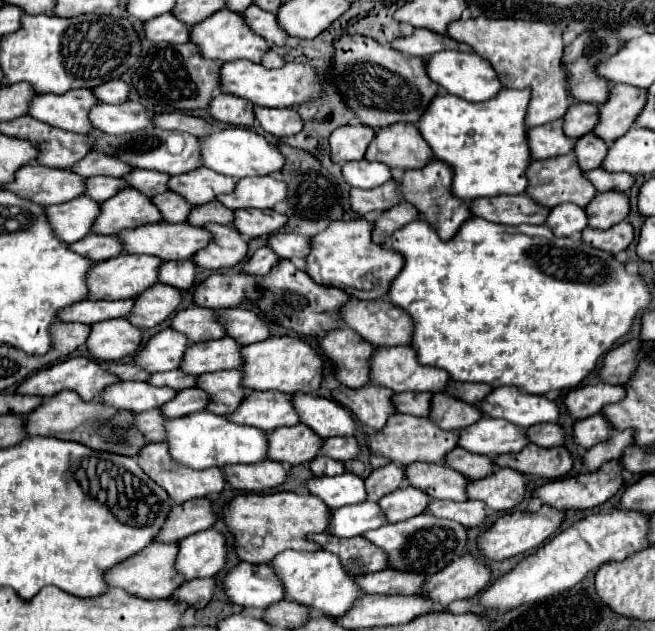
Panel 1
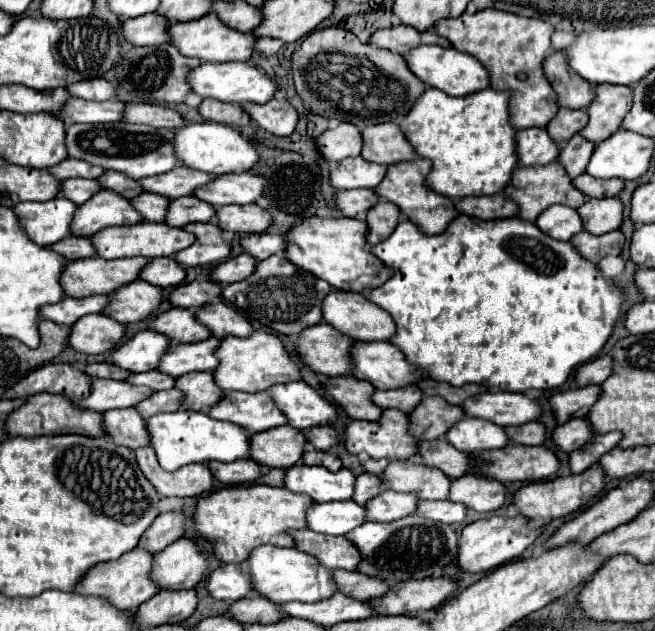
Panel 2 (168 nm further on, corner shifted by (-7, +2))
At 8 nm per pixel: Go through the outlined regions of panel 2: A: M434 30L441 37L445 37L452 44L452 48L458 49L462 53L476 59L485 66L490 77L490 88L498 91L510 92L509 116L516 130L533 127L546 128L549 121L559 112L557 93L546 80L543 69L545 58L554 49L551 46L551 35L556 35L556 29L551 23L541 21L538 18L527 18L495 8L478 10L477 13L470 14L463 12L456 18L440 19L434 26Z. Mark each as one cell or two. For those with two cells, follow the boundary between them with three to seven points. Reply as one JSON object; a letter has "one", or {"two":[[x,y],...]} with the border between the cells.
{"A":"one"}

